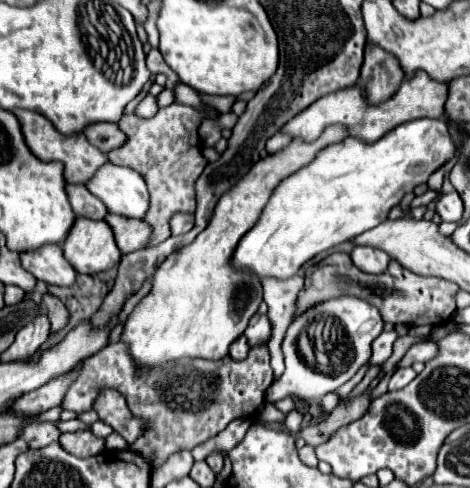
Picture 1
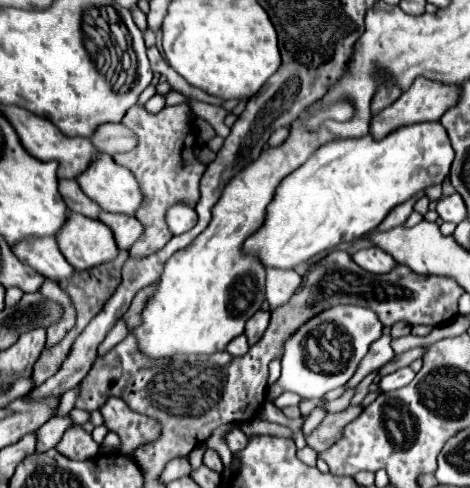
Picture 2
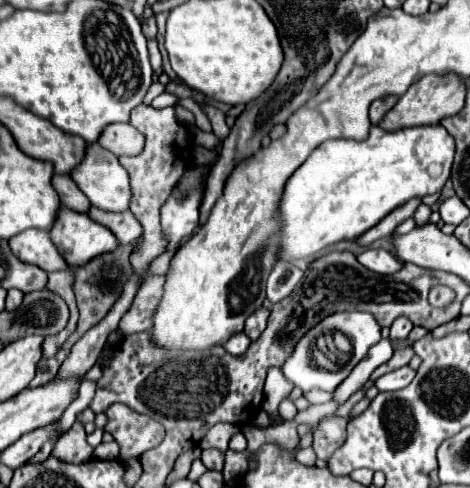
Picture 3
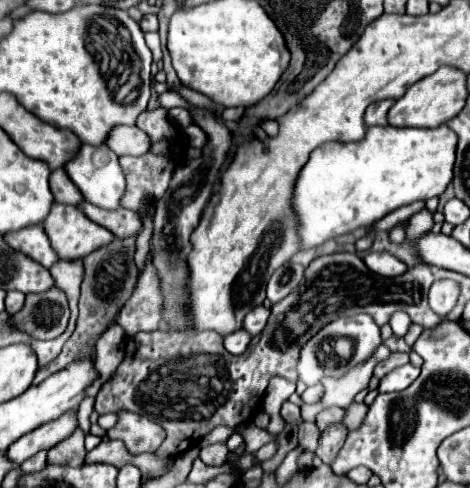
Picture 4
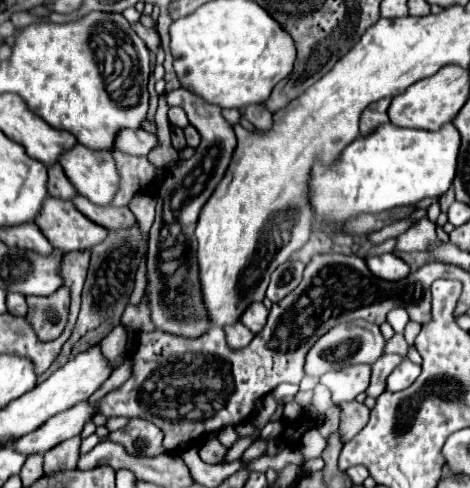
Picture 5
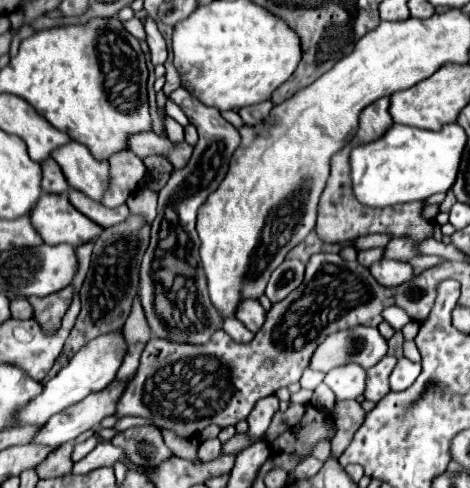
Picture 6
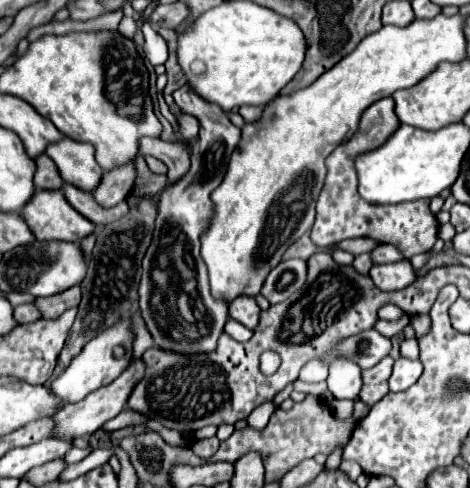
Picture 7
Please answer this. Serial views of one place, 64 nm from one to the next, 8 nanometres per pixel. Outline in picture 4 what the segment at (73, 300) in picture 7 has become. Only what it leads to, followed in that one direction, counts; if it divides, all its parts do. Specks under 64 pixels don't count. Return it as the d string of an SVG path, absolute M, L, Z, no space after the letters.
M50 288L40 294L28 294L20 312L10 316L8 324L36 340L52 340L66 330L70 318L64 292Z

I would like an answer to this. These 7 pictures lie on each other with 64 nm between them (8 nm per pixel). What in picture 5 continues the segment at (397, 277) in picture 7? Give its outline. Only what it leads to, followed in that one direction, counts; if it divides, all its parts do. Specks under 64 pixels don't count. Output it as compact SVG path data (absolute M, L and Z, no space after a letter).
M382 254L382 256L370 256L366 260L370 272L374 276L380 276L384 280L400 280L408 276L410 268L404 260L400 260L396 254Z

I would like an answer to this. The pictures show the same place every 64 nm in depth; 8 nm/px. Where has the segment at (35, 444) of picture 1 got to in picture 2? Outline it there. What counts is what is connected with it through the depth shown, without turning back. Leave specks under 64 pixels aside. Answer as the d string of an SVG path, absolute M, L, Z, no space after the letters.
M68 416L52 418L52 420L48 420L46 424L42 424L42 426L34 432L34 434L36 434L36 450L46 452L48 448L54 448L54 446L60 442L64 430L66 430L70 424L72 424L72 420L70 420Z

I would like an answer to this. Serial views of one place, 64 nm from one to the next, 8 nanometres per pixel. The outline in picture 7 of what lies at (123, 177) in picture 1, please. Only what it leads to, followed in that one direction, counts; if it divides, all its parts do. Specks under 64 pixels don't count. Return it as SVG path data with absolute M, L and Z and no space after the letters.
M64 138L60 144L48 146L46 154L56 162L66 184L72 184L84 192L94 192L98 188L104 170L92 156L92 144Z

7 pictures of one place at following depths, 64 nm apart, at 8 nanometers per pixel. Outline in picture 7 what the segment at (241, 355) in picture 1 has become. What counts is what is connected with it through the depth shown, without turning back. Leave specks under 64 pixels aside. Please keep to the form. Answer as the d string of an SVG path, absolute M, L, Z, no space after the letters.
M230 318L228 322L226 322L226 326L224 326L224 332L226 334L230 334L234 340L238 340L238 342L246 342L246 340L250 340L252 338L252 330L248 330L246 326L242 326L240 322L236 322L234 318Z

